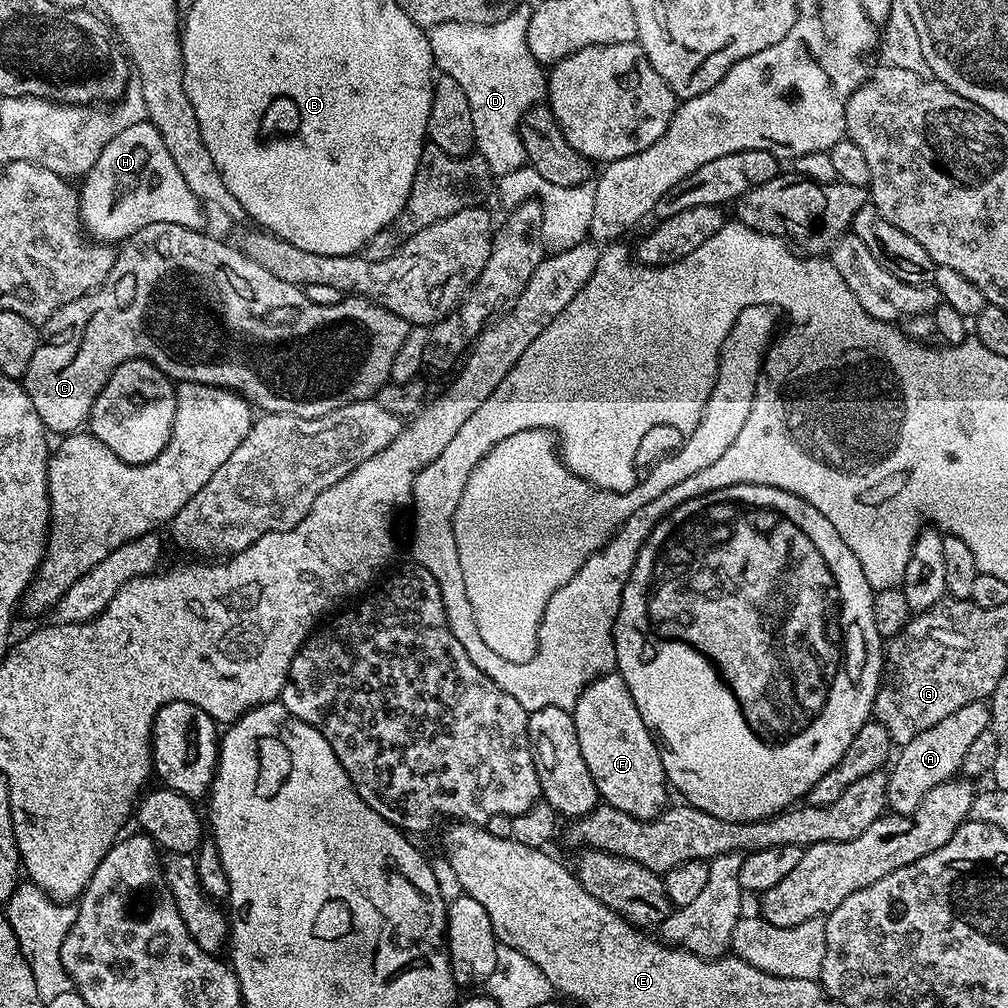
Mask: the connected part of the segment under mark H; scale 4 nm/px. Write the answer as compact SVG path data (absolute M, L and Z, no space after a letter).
M148 121L135 123L116 134L103 148L81 184L81 227L97 243L123 243L153 222L170 222L195 232L207 229L205 207L183 181L161 134Z

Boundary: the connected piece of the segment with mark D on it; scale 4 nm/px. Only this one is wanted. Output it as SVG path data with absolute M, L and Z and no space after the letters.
M517 10L509 14L506 18L502 18L496 24L459 24L458 22L446 22L445 24L436 24L428 32L428 41L430 42L430 50L435 67L441 73L450 78L454 78L454 82L458 82L458 86L462 86L462 91L466 94L466 102L470 102L470 119L474 122L474 134L476 135L475 151L486 162L486 166L490 166L493 177L499 178L506 174L514 174L514 170L525 167L528 164L526 150L523 148L522 138L520 137L520 126L524 123L524 115L529 110L537 107L545 99L548 90L548 77L545 69L534 58L534 54L530 54L528 43L526 42L526 30L528 29L529 13L524 10Z

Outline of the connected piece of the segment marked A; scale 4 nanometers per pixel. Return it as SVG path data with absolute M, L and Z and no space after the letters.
M975 700L962 706L962 710L954 710L954 714L942 718L942 722L930 726L930 730L922 730L918 738L910 738L910 742L906 742L895 753L890 764L888 808L893 813L909 816L920 800L934 790L934 786L953 779L960 772L962 762L978 734L989 731L991 719L991 707L985 701Z

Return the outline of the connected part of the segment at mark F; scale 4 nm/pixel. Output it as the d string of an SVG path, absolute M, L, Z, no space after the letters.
M613 670L587 684L571 713L574 730L578 730L578 746L582 746L582 758L586 758L586 770L590 770L590 778L594 778L601 801L639 820L656 819L669 803L668 776L662 766L660 747L646 722L642 722L642 714L638 714L638 706L634 706L634 698L620 673Z

